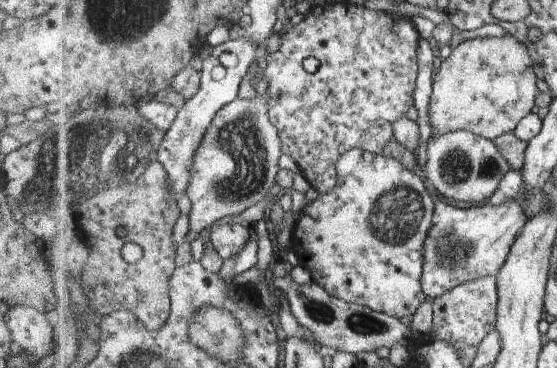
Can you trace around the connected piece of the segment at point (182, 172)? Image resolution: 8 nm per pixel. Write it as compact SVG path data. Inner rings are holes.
M228 40L214 47L210 56L202 61L200 91L179 110L176 121L167 131L156 155L157 160L166 168L169 188L174 195L187 193L193 178L191 170L195 157L203 144L207 129L212 125L216 114L238 97L244 75L248 75L248 71L255 68L256 49L258 44L254 40Z

